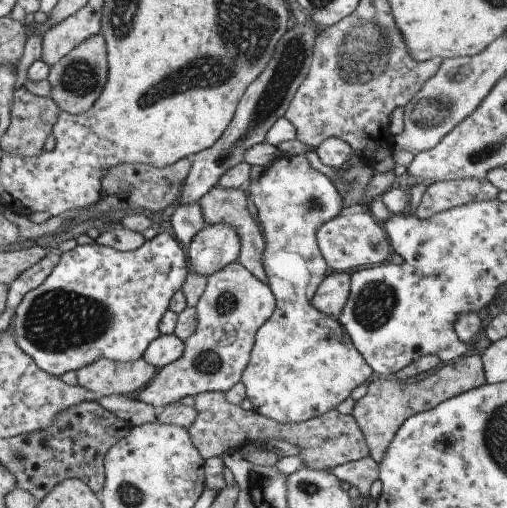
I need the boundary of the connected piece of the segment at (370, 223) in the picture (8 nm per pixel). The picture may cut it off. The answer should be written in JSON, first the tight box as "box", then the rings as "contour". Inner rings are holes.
{"box":[316,212,394,272],"contour":[[[369,212],[338,215],[326,221],[317,228],[316,242],[327,267],[333,272],[383,263],[394,250],[393,242],[386,238],[383,227]]]}

